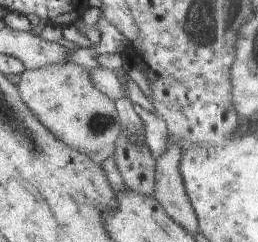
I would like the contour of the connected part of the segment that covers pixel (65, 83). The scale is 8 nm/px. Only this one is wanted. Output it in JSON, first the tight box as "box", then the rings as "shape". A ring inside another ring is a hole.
{"box":[16,62,120,164],"shape":[[[66,62],[24,69],[19,74],[16,87],[25,107],[63,145],[99,164],[111,158],[120,129],[118,114],[111,99],[91,85],[89,73],[83,66]]]}

